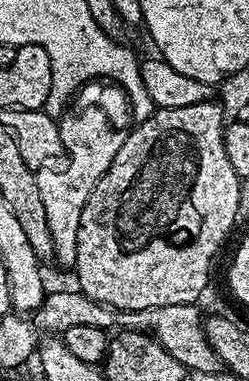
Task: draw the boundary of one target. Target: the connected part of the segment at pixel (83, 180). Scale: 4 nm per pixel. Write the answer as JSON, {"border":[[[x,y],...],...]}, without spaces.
{"border":[[[96,106],[85,110],[73,109],[59,119],[60,135],[64,145],[64,154],[68,163],[64,170],[41,168],[36,171],[38,192],[42,195],[42,204],[46,204],[46,221],[50,224],[50,237],[54,240],[54,258],[68,268],[75,267],[78,252],[78,224],[82,220],[82,208],[98,180],[110,168],[118,148],[122,148],[124,134]]]}

